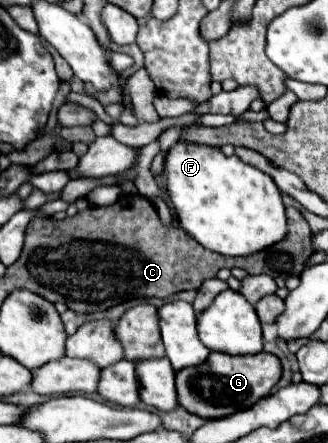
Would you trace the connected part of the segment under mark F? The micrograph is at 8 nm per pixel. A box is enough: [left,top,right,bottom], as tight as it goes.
[165,142,287,256]

